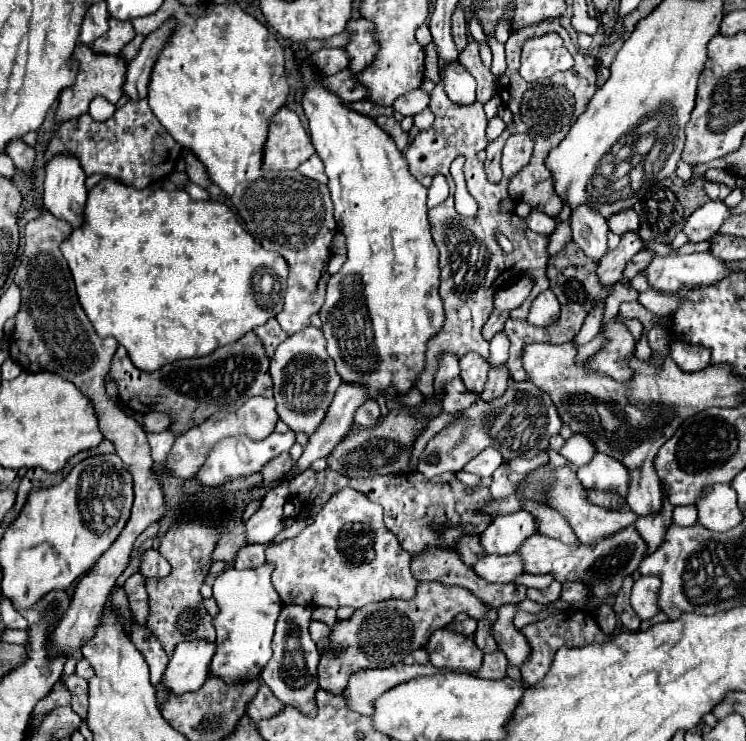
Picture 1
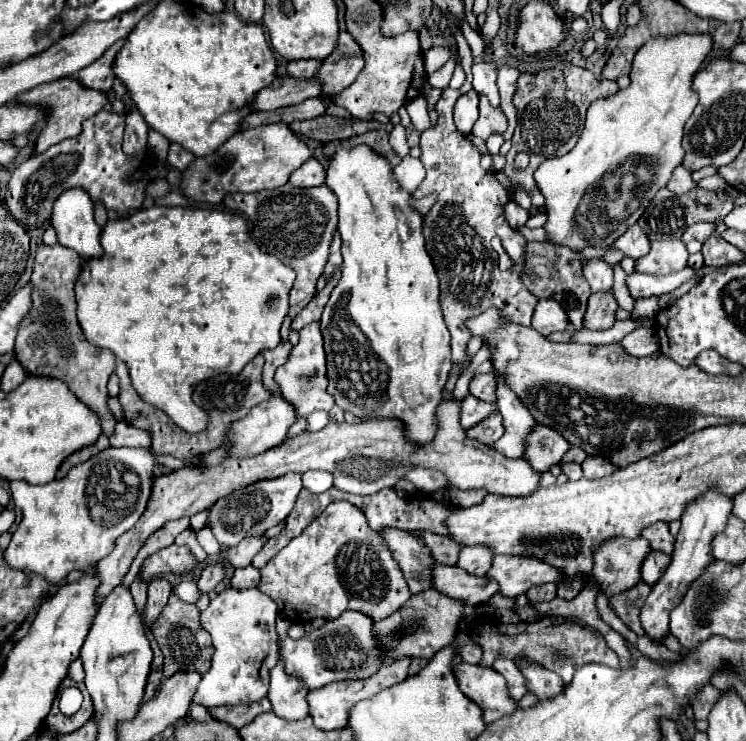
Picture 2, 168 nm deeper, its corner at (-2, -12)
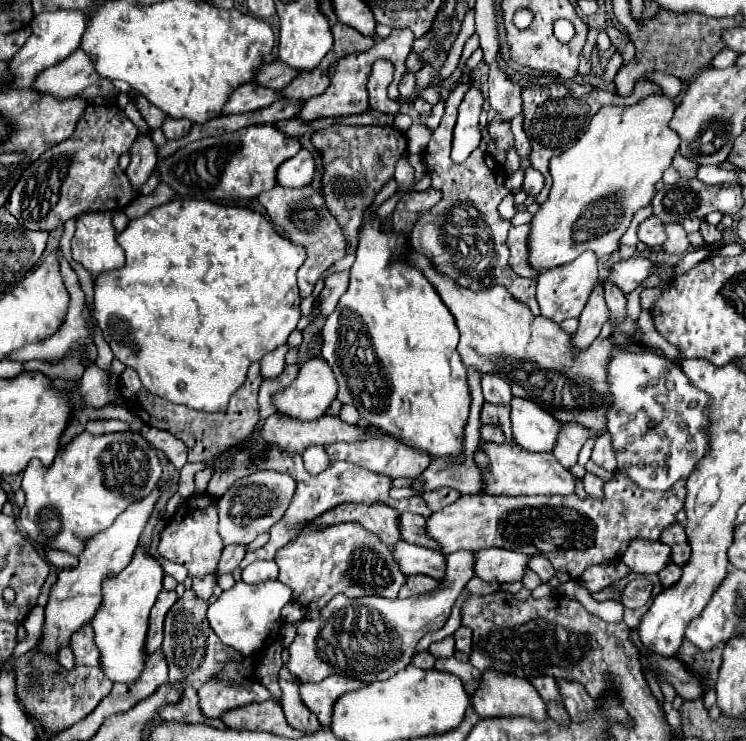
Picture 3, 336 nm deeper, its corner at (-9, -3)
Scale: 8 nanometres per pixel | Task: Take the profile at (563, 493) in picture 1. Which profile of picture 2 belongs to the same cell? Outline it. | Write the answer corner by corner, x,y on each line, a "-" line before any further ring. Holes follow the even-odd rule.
618,536
618,540
606,540
606,544
598,544
594,548
594,580
600,584
600,590
612,598
628,588
632,588
640,580
640,564
650,552
650,544
646,538
626,540

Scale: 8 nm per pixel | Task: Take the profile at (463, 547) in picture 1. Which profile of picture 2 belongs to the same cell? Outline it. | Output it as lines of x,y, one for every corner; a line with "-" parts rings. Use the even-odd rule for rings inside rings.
422,534
420,538
432,550
434,560
438,560
440,564
446,564
446,566
456,566
462,544
454,544
454,540
450,540
448,536
436,536
436,534

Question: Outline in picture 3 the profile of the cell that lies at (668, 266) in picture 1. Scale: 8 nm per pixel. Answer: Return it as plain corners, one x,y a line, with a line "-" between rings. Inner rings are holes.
631,257
625,261
619,261
611,267
607,281
617,285
625,295
635,291
645,277
649,277
655,271
655,263
645,257

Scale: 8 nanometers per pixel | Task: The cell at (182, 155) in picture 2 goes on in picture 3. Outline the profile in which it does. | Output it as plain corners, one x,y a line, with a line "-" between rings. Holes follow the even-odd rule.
165,117
163,125
161,125
161,131
165,133
165,137
169,141
175,141
175,139
181,139
189,133
191,129
191,123
189,119
173,119
173,117

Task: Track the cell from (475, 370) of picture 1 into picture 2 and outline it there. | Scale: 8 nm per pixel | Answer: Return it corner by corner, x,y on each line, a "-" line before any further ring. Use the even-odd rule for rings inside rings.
474,374
470,382
470,394
484,402
496,402
496,376
494,374

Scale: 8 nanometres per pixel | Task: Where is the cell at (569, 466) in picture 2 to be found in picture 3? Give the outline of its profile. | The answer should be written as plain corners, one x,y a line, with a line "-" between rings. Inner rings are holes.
587,473
585,477
583,477
583,485
585,485
585,491
587,491
587,495
593,495
593,497
601,497
603,495
603,479
599,479
597,475
591,475
591,473

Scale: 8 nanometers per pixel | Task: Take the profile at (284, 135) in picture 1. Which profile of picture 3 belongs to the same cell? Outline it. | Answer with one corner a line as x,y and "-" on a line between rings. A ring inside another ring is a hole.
251,125
251,127
245,127
245,129
239,129
239,131
233,131
233,133
225,133
225,135
219,135
219,137
207,137
207,139
201,139
201,141
193,141
193,143
187,143
185,147
181,147
179,151
175,151
171,157
167,159
161,159
157,163
157,173
161,177
163,183
167,183
179,197
193,197
193,199
219,199
219,201
235,201
235,199
253,199
257,197
261,191
269,191
275,187
275,173
277,173
277,167
285,161
285,159
291,159
297,151
301,149
299,141
293,139
293,137
287,137
283,135
281,131
277,131
273,125

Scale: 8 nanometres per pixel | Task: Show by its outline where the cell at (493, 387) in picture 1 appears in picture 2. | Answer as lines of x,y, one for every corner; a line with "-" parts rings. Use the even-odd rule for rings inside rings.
492,412
486,420
478,422
474,428
468,428
466,436
492,446
502,436
502,416
500,416
500,412

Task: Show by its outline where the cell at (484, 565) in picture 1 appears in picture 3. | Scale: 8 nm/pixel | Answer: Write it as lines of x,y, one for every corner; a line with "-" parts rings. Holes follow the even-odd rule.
403,541
403,543
395,543
393,559
401,567
403,575
423,573
437,581
443,579
441,575
445,575
445,557
435,549
427,549

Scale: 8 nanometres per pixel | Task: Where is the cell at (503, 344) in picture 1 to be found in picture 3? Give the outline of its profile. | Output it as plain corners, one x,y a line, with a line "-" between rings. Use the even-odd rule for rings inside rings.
517,397
511,399
511,425
517,445
537,453
553,451
561,431
561,423
553,415
537,407
537,403

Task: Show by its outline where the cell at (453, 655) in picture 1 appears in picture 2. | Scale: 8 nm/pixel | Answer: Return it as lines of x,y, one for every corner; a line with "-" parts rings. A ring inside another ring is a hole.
462,662
454,666
454,676
460,684
460,690
484,710
484,720
488,724
518,708
508,696
506,680
496,670

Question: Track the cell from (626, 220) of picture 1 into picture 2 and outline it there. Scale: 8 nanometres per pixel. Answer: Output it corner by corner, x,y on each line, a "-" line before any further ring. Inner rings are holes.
634,224
614,242
614,248
618,248
620,252
624,252
626,256
636,260
650,250
650,242
648,242
646,234
642,232
642,228
638,224

